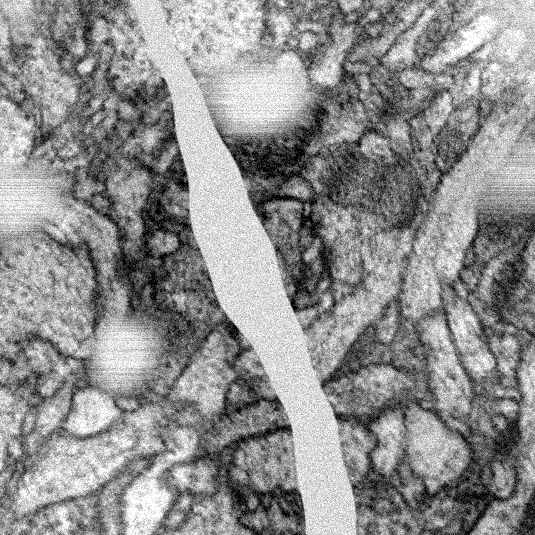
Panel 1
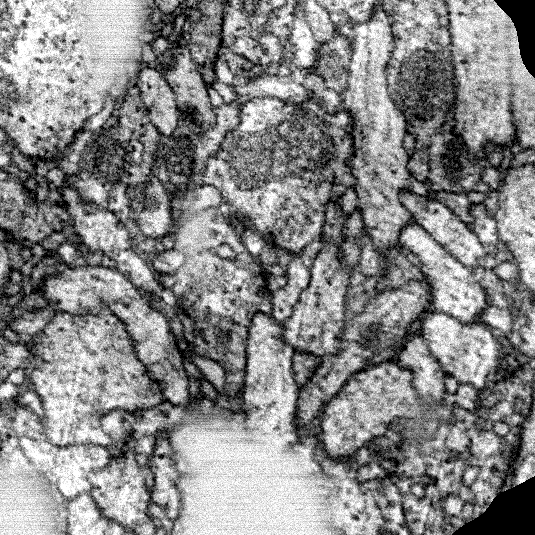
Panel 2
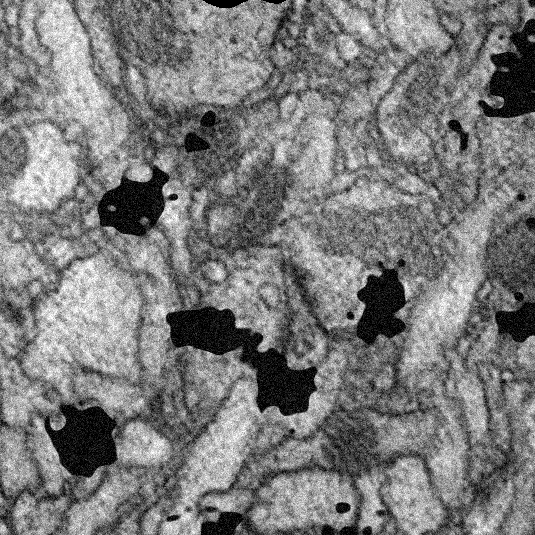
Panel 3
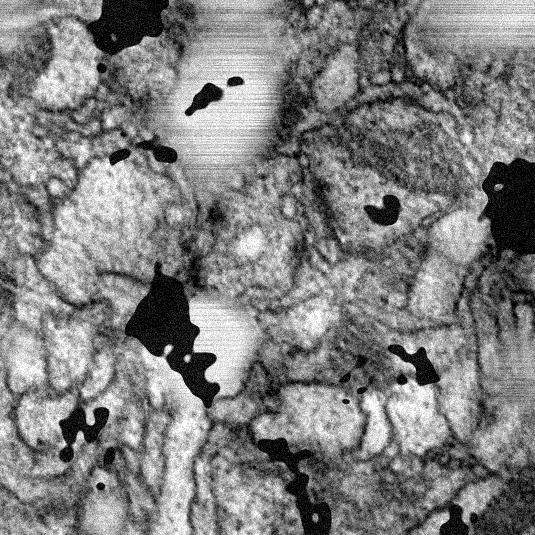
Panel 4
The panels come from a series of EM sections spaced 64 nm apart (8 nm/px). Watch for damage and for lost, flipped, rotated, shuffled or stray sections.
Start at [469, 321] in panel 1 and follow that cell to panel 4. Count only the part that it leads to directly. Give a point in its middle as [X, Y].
[490, 347]

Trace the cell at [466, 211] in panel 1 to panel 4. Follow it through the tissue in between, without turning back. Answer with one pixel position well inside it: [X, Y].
[458, 239]

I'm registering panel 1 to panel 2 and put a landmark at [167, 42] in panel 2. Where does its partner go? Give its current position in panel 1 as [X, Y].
[327, 39]

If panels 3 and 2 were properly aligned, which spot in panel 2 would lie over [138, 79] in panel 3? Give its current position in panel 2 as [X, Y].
[4, 138]

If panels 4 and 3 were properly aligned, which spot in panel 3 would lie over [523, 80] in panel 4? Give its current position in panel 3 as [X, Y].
[499, 157]

